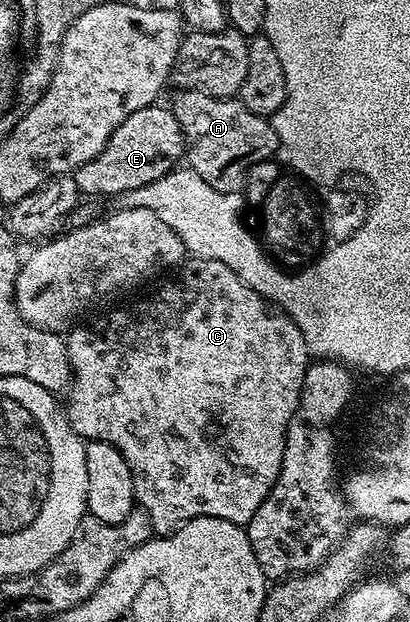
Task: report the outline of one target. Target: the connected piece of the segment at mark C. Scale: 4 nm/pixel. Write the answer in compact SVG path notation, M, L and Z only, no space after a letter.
M193 255L184 264L185 289L193 289L193 305L197 305L197 309L193 309L193 313L181 313L181 325L185 325L185 329L181 329L181 333L169 333L169 341L165 341L161 357L125 357L125 361L121 361L121 357L97 357L97 337L89 337L89 333L67 333L65 342L71 370L71 384L67 389L69 426L85 441L111 443L111 447L115 447L123 459L127 459L133 476L136 504L147 511L153 532L157 535L168 535L197 517L222 517L224 521L248 526L263 499L267 499L281 470L287 427L297 410L305 373L311 364L311 354L299 327L284 313L274 311L270 302L259 296L250 285L243 283L243 279L239 279L239 275L235 275L227 263L219 263L219 259L214 257Z

